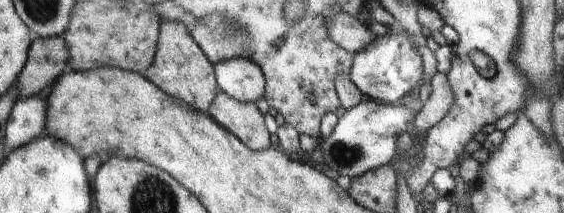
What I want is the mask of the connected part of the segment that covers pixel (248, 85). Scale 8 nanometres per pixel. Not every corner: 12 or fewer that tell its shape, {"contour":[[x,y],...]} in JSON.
{"contour":[[253,61],[215,64],[218,87],[239,102],[264,98],[264,76]]}

